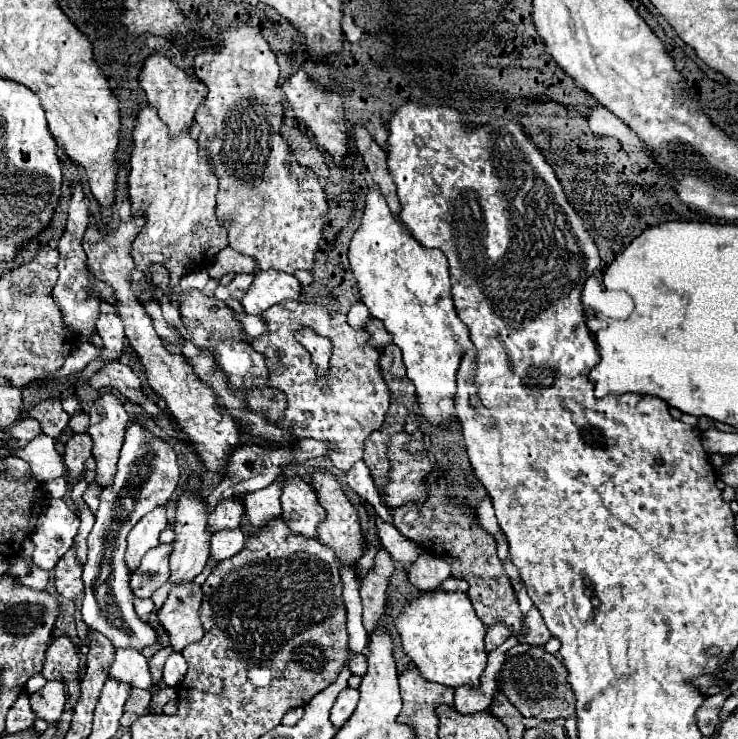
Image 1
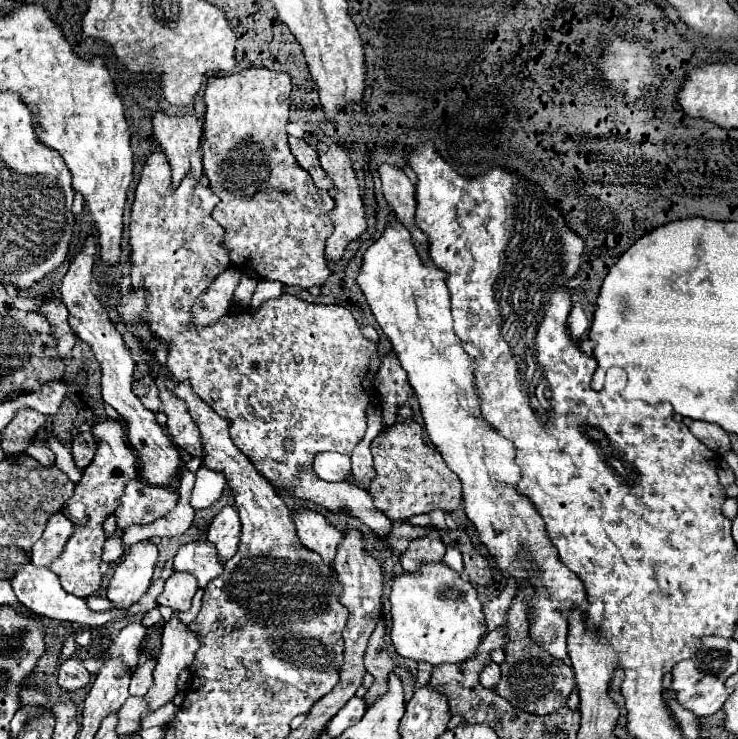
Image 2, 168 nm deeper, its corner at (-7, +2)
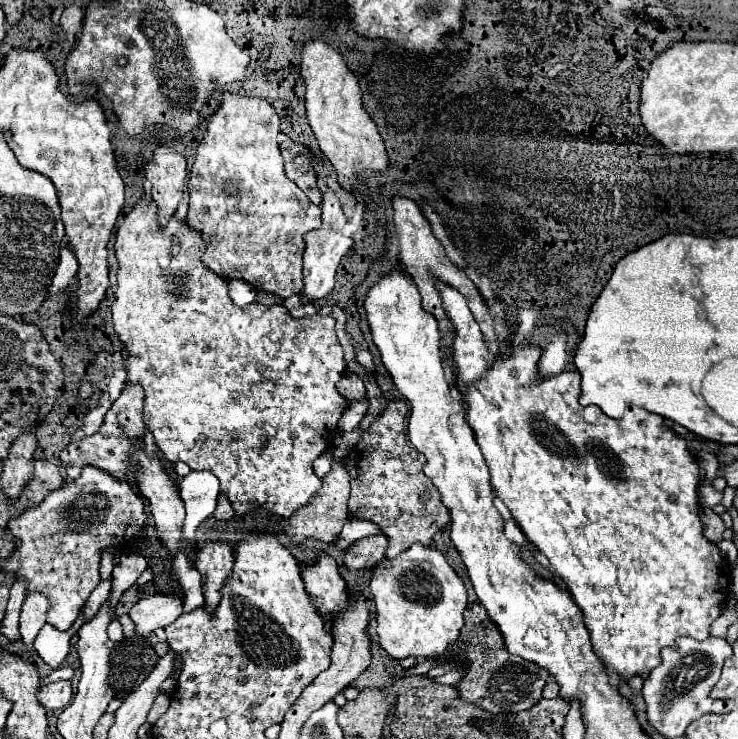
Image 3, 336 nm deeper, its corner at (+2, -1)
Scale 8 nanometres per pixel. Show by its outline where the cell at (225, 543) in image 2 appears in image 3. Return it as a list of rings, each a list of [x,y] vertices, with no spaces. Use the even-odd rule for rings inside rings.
[[[208,541],[196,553],[196,569],[202,575],[202,589],[204,589],[204,607],[214,611],[220,601],[220,585],[224,585],[228,573],[232,571],[234,557],[232,547],[226,541]]]

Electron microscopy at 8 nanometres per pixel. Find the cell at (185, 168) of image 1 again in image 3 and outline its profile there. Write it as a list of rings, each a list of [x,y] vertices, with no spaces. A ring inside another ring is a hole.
[[[144,195],[134,205],[134,209],[124,217],[124,221],[116,233],[114,249],[116,249],[116,259],[118,259],[120,267],[118,267],[118,287],[116,287],[116,295],[114,295],[116,299],[112,303],[112,321],[114,321],[114,329],[120,337],[120,341],[130,351],[130,357],[128,357],[130,365],[126,367],[128,383],[140,383],[144,387],[144,393],[146,393],[144,423],[152,431],[158,449],[172,463],[182,461],[190,469],[212,471],[220,479],[220,491],[230,499],[230,503],[238,515],[252,511],[258,503],[258,505],[268,507],[272,513],[276,513],[280,517],[292,517],[300,507],[310,503],[310,497],[314,497],[320,491],[322,481],[314,475],[312,461],[330,447],[330,441],[334,439],[334,435],[328,431],[340,431],[338,421],[350,403],[336,389],[336,383],[344,377],[346,359],[344,359],[344,351],[336,339],[334,317],[316,313],[310,317],[296,319],[290,315],[290,311],[284,305],[266,307],[262,303],[254,303],[244,309],[236,307],[232,303],[232,299],[228,297],[226,281],[220,279],[214,271],[210,271],[202,263],[202,255],[206,251],[206,239],[202,237],[202,233],[192,229],[186,221],[180,221],[176,215],[170,219],[170,223],[166,227],[162,227],[158,223],[158,211],[156,211],[154,199],[150,195]]]

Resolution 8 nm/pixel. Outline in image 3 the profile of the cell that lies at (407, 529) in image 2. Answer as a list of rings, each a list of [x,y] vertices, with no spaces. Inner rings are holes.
[[[370,535],[356,543],[352,543],[344,555],[344,565],[348,569],[364,569],[364,567],[376,567],[378,561],[384,559],[384,553],[388,549],[388,537],[386,535]]]

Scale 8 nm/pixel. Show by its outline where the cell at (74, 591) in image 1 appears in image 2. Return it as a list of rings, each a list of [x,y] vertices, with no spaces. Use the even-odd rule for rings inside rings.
[[[105,420],[93,426],[93,434],[97,436],[97,454],[93,462],[83,470],[81,480],[75,486],[75,494],[63,504],[63,514],[75,526],[69,542],[65,544],[63,552],[53,560],[51,570],[59,576],[61,586],[79,598],[87,598],[101,588],[103,574],[99,570],[101,564],[101,550],[105,544],[103,536],[103,522],[107,516],[117,512],[119,498],[129,480],[137,478],[137,458],[129,444],[125,442],[125,428],[117,420]]]

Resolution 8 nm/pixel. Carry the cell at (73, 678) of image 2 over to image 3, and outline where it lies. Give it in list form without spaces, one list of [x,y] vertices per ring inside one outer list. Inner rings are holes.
[[[56,681],[56,683],[48,683],[48,685],[42,685],[40,689],[40,701],[42,705],[46,705],[48,711],[54,711],[54,709],[62,709],[70,703],[72,699],[72,681]]]

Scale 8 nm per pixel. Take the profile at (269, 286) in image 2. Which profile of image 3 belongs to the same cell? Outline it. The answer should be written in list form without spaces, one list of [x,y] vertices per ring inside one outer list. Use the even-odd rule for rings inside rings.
[[[240,279],[228,281],[228,293],[238,307],[246,307],[246,305],[256,301],[256,289],[252,285],[248,285],[246,281],[240,281]]]

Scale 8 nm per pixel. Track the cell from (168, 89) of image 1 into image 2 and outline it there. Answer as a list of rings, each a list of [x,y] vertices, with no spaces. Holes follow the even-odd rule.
[[[157,112],[153,118],[153,136],[171,166],[171,186],[177,188],[191,172],[191,154],[199,150],[203,122],[195,116],[167,116]]]

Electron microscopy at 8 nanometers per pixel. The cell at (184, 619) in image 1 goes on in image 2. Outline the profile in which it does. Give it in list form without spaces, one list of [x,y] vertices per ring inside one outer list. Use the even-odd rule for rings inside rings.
[[[173,616],[173,618],[163,626],[161,652],[159,652],[159,656],[157,656],[157,666],[155,666],[155,670],[153,670],[155,682],[153,682],[153,686],[149,688],[149,692],[143,696],[145,702],[147,702],[147,712],[145,712],[143,716],[147,716],[147,714],[159,710],[161,706],[165,706],[167,702],[173,700],[173,696],[177,694],[179,674],[193,664],[193,658],[195,658],[195,650],[197,650],[197,648],[199,648],[199,638],[197,638],[197,634],[189,632],[187,626],[177,620],[177,616]]]

